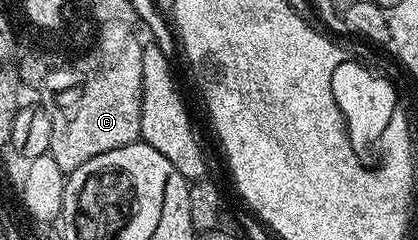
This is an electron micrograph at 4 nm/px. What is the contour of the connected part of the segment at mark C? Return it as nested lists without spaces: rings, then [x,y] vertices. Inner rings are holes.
[[[113,24],[113,28],[105,28],[101,32],[101,48],[97,48],[97,72],[93,72],[93,80],[89,80],[89,92],[85,92],[85,100],[81,100],[81,108],[73,112],[73,116],[57,116],[57,128],[51,128],[49,137],[51,146],[48,155],[55,158],[59,170],[71,173],[79,170],[83,162],[91,162],[91,158],[99,158],[99,154],[107,154],[107,150],[119,150],[119,146],[138,143],[141,135],[141,91],[143,90],[143,50],[141,36],[136,31],[125,32],[121,24]]]

